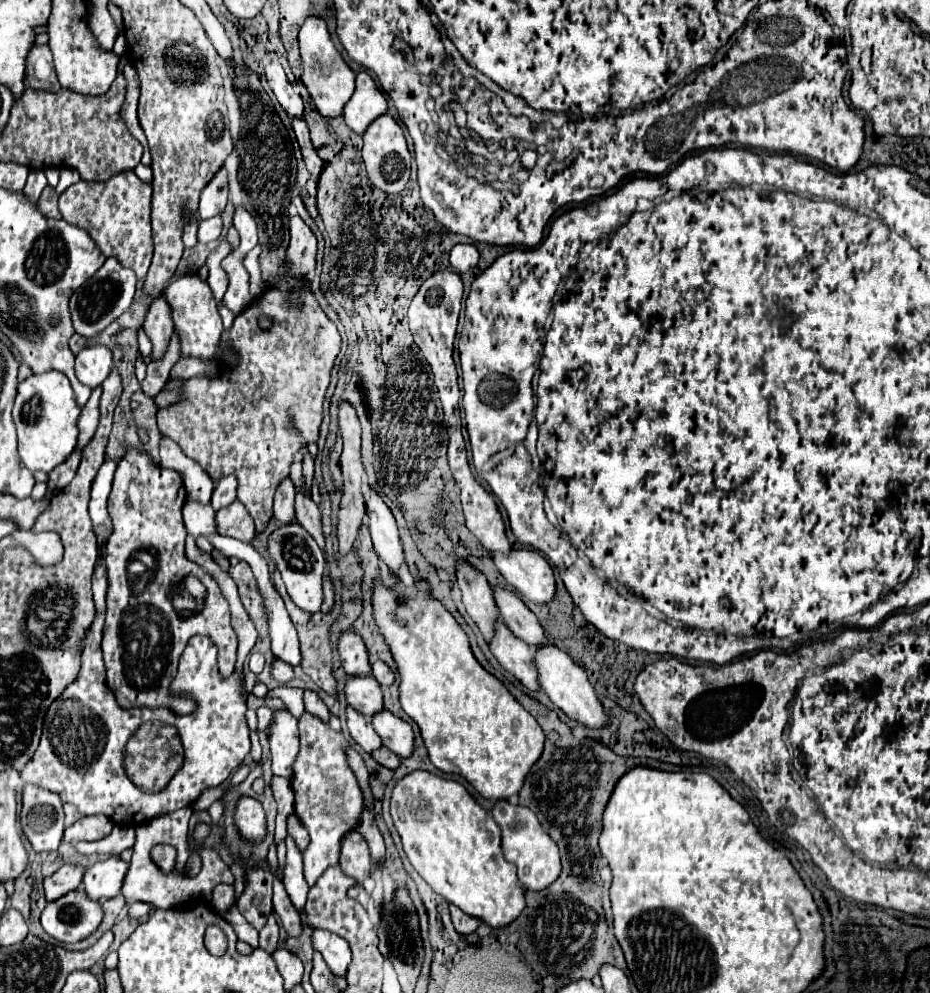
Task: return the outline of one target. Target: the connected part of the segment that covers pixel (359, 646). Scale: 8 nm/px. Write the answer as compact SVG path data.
M354 631L342 633L338 641L338 653L340 653L340 661L348 675L370 675L372 673L372 667L368 661L368 649L362 637L356 635Z

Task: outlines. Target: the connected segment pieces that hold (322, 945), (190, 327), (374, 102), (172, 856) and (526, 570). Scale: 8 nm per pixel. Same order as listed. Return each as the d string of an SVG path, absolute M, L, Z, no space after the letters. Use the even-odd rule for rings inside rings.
M314 929L310 939L314 951L318 951L324 957L332 973L338 977L346 975L346 965L350 965L350 947L346 945L346 941L342 941L342 937L326 929Z
M186 275L170 283L164 291L164 297L170 301L172 319L182 339L182 355L192 355L198 359L210 359L218 349L218 337L222 335L222 319L218 315L218 305L212 295L212 289L198 275Z
M358 73L356 75L356 91L344 109L346 125L354 133L362 135L374 119L378 119L380 115L386 113L386 109L388 109L386 97L378 91L372 77L368 73Z
M154 845L150 851L150 859L162 873L172 873L176 867L176 849L172 845Z
M528 549L510 553L490 553L502 577L534 603L548 603L554 597L556 581L548 561Z

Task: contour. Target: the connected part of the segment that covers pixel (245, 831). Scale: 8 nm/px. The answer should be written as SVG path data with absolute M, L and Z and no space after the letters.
M250 797L240 799L236 809L236 825L246 839L260 841L266 833L266 817L262 805Z

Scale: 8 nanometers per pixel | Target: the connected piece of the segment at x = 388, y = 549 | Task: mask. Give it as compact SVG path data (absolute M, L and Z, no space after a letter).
M370 491L366 509L370 517L370 535L372 535L374 551L382 559L384 567L394 577L398 577L398 571L404 565L404 551L402 551L402 543L398 537L394 515L388 509L388 505L382 501L382 497L376 495L374 491Z

